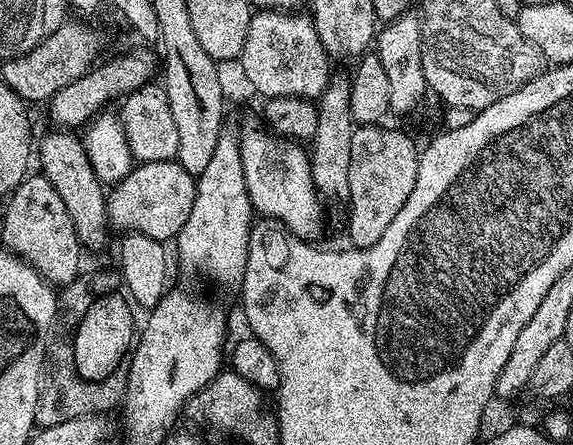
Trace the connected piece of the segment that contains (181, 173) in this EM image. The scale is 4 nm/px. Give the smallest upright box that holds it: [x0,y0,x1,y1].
[106,160,197,243]

